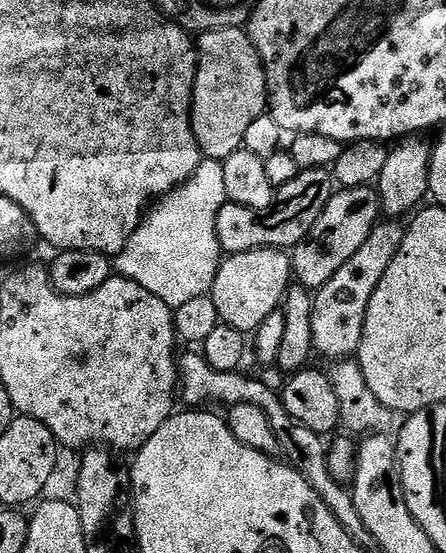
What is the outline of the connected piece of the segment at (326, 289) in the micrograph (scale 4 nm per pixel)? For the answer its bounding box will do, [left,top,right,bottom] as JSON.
[313,220,404,359]

